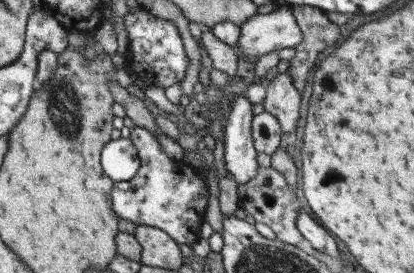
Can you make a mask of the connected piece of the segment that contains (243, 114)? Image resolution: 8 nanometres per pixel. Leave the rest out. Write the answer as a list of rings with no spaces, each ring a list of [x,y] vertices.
[[[245,90],[229,108],[223,133],[226,169],[238,185],[252,181],[260,170],[259,153],[252,134],[254,117],[253,102],[246,96]]]

